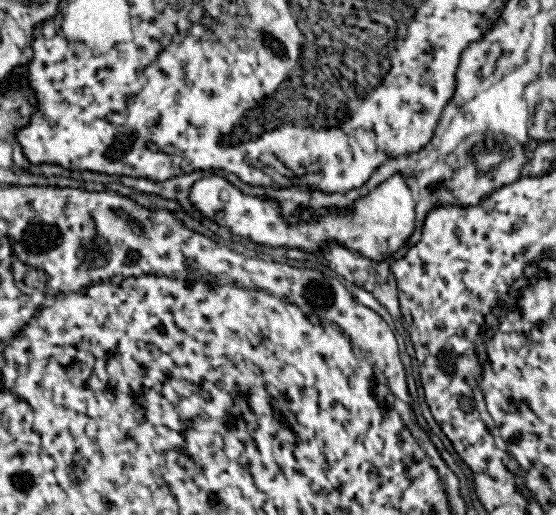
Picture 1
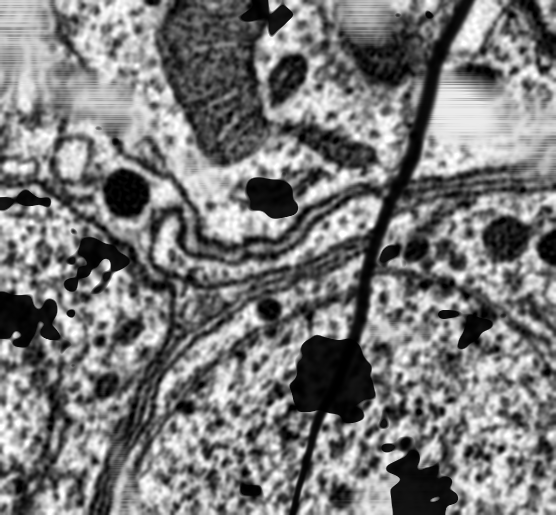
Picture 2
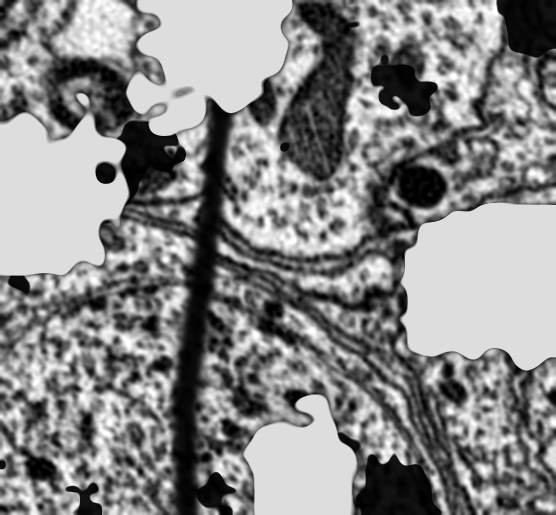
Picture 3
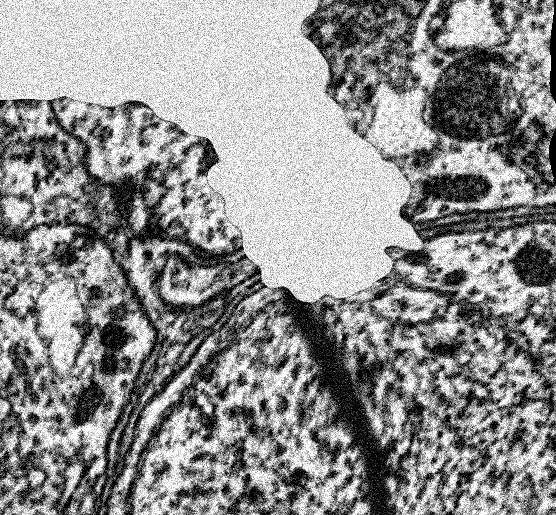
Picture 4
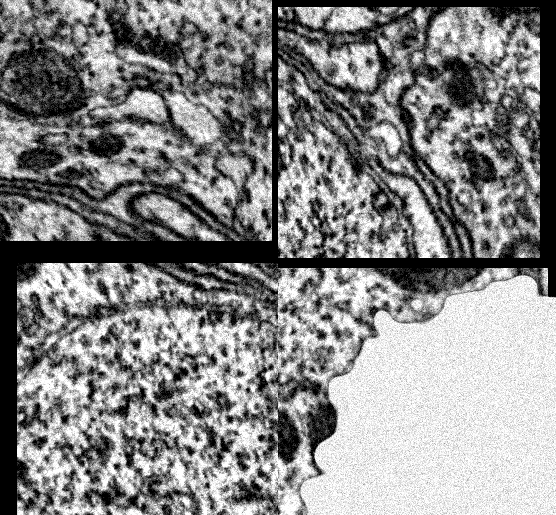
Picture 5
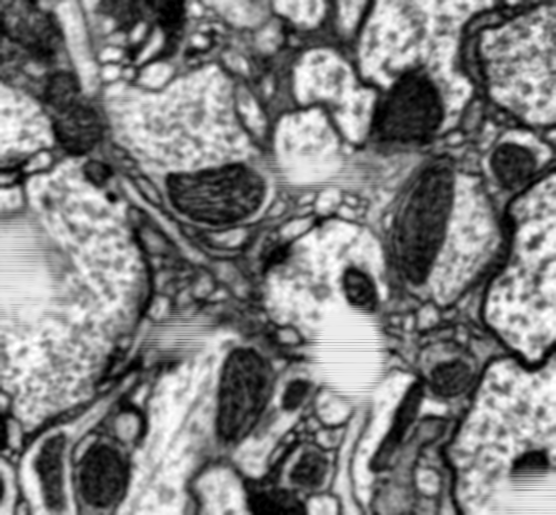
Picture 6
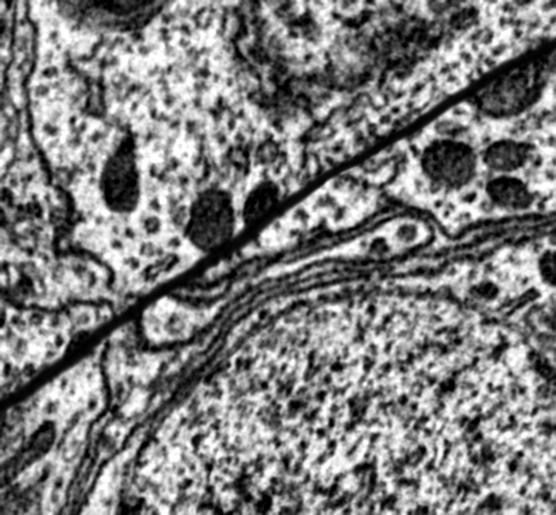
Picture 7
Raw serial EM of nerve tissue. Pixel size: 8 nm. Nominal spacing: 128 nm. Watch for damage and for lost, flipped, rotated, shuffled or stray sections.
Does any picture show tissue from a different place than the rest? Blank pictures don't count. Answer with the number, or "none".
6

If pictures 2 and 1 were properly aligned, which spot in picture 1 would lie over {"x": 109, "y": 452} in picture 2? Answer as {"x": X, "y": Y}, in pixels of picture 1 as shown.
{"x": 459, "y": 443}

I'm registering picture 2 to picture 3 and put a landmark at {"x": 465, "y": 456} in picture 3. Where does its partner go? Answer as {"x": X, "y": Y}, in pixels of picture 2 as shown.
{"x": 90, "y": 462}

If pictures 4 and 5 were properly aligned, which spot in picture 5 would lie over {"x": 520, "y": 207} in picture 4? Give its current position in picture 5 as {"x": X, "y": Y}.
{"x": 7, "y": 170}

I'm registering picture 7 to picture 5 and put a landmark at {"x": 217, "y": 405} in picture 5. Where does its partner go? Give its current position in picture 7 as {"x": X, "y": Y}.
{"x": 345, "y": 389}

